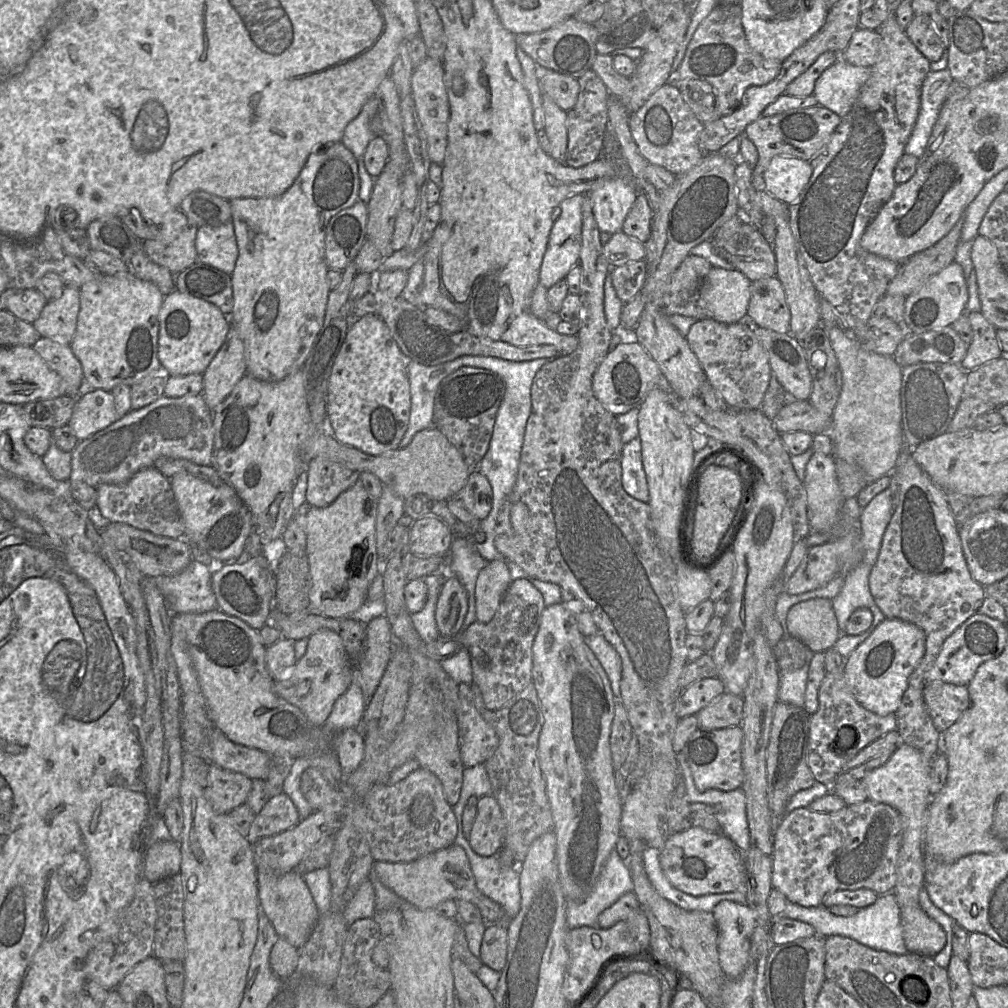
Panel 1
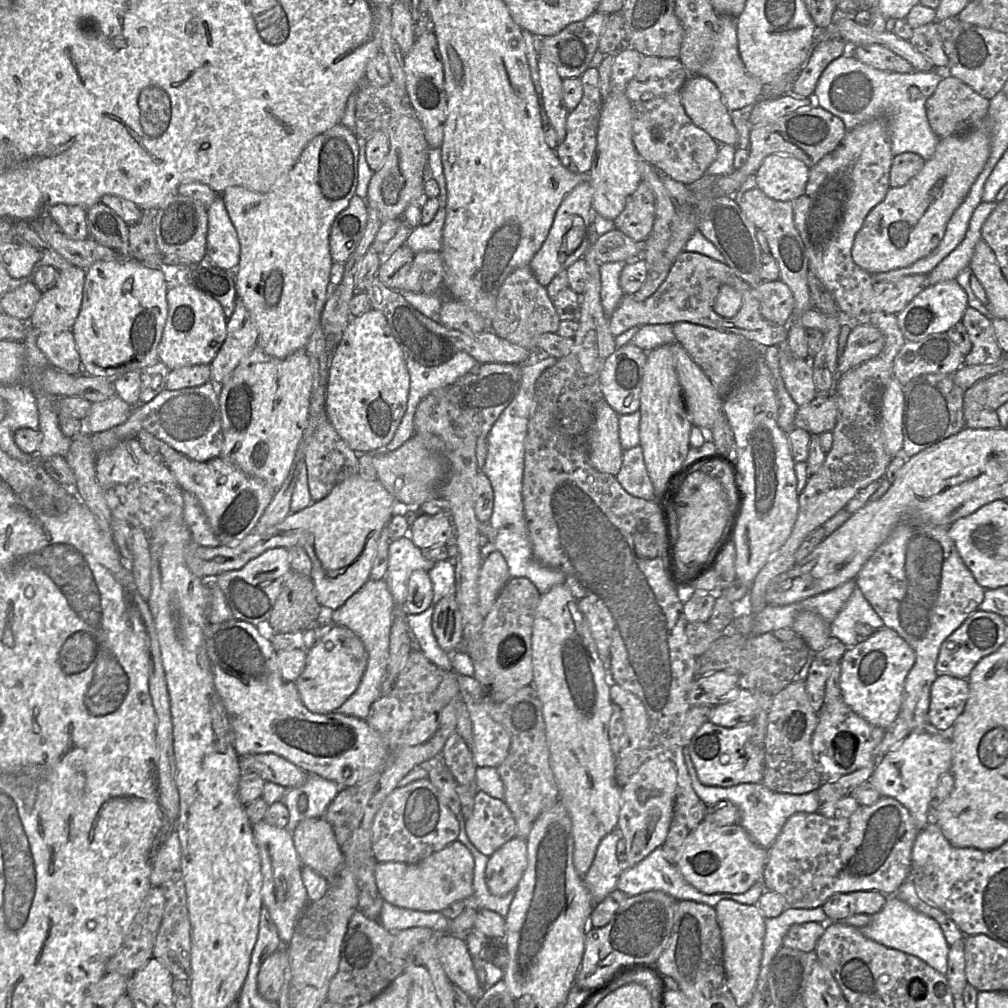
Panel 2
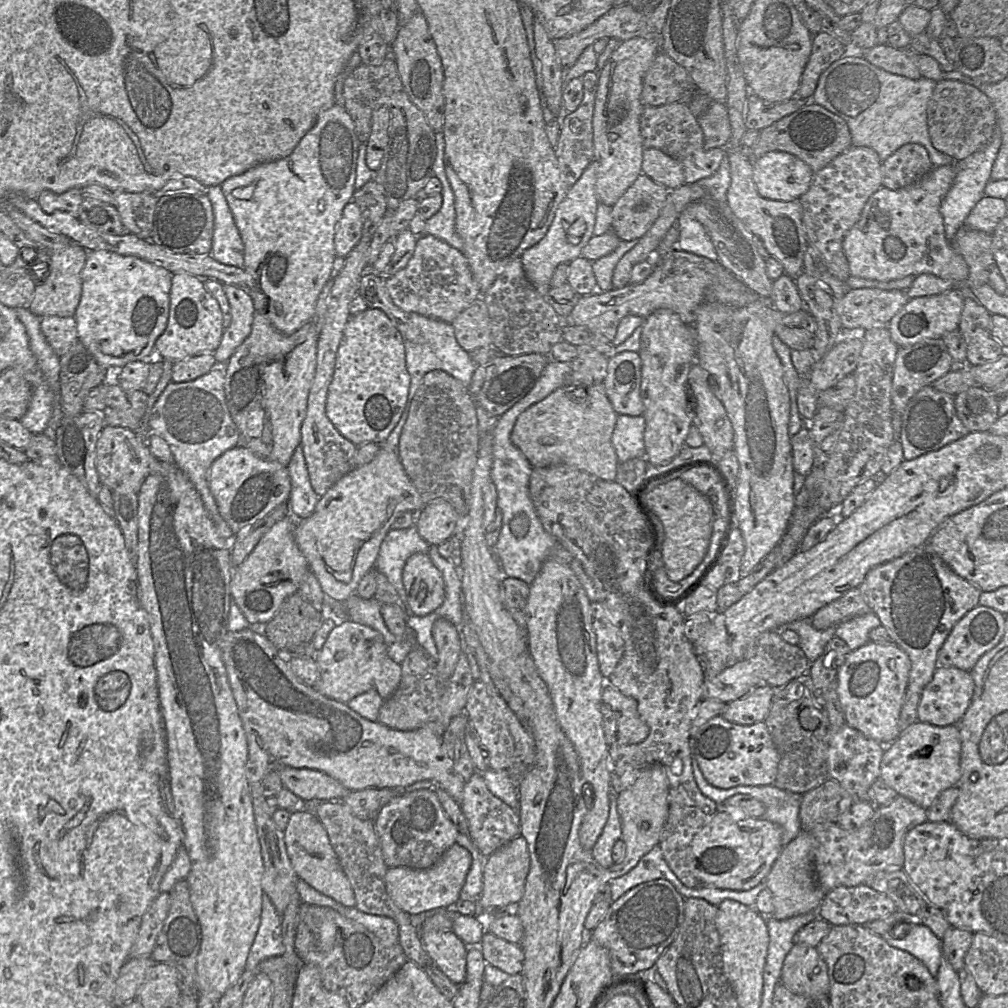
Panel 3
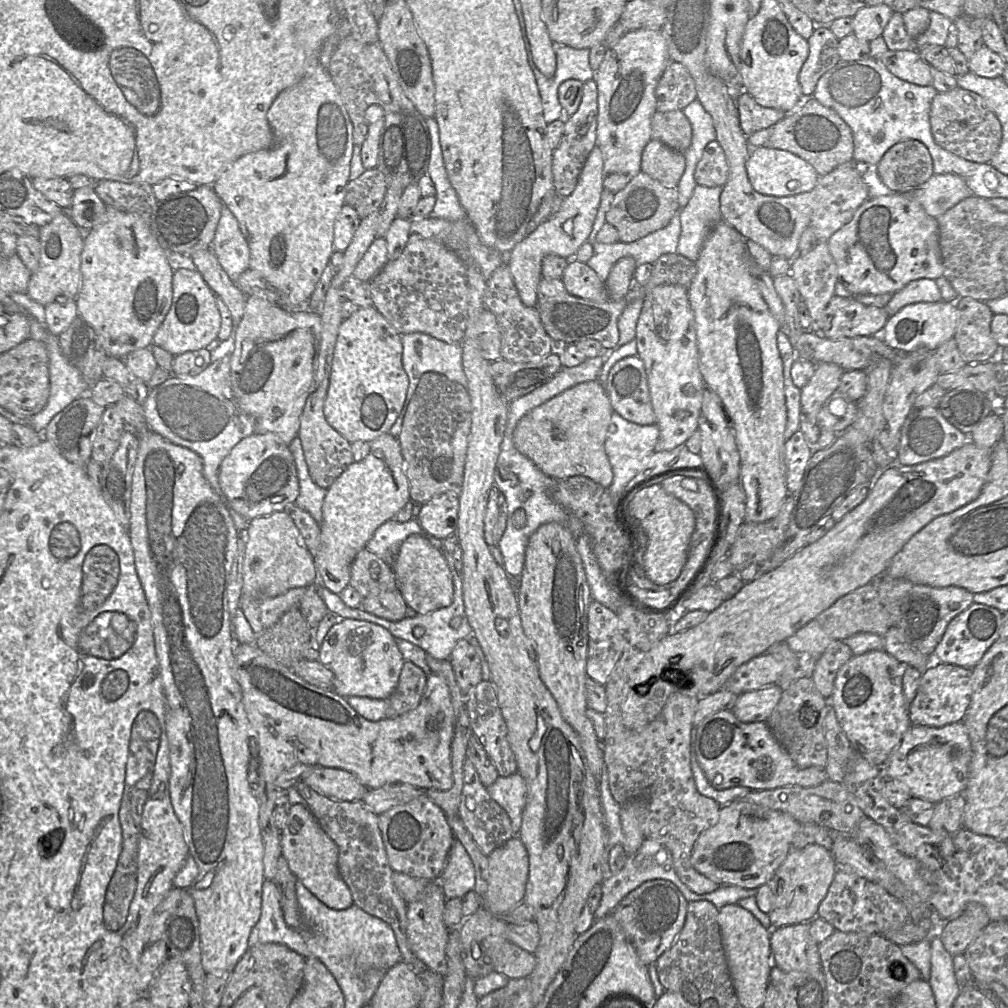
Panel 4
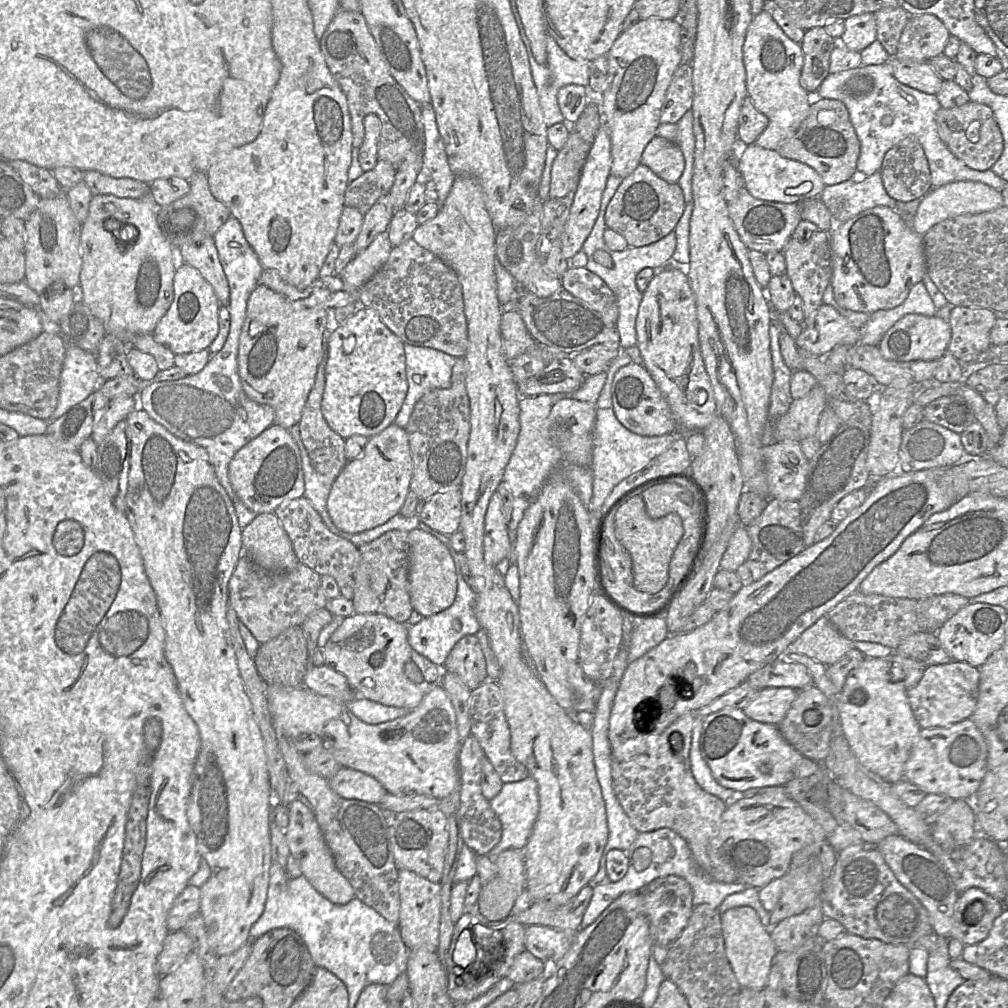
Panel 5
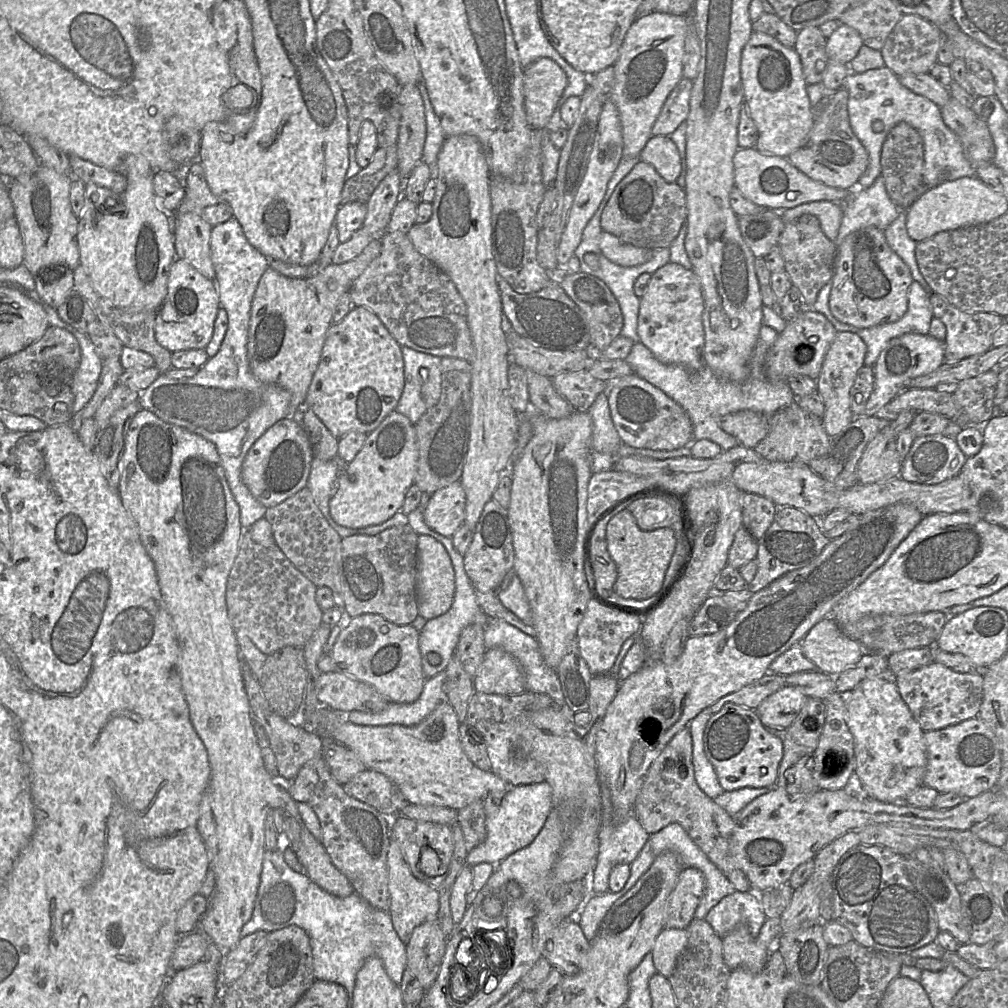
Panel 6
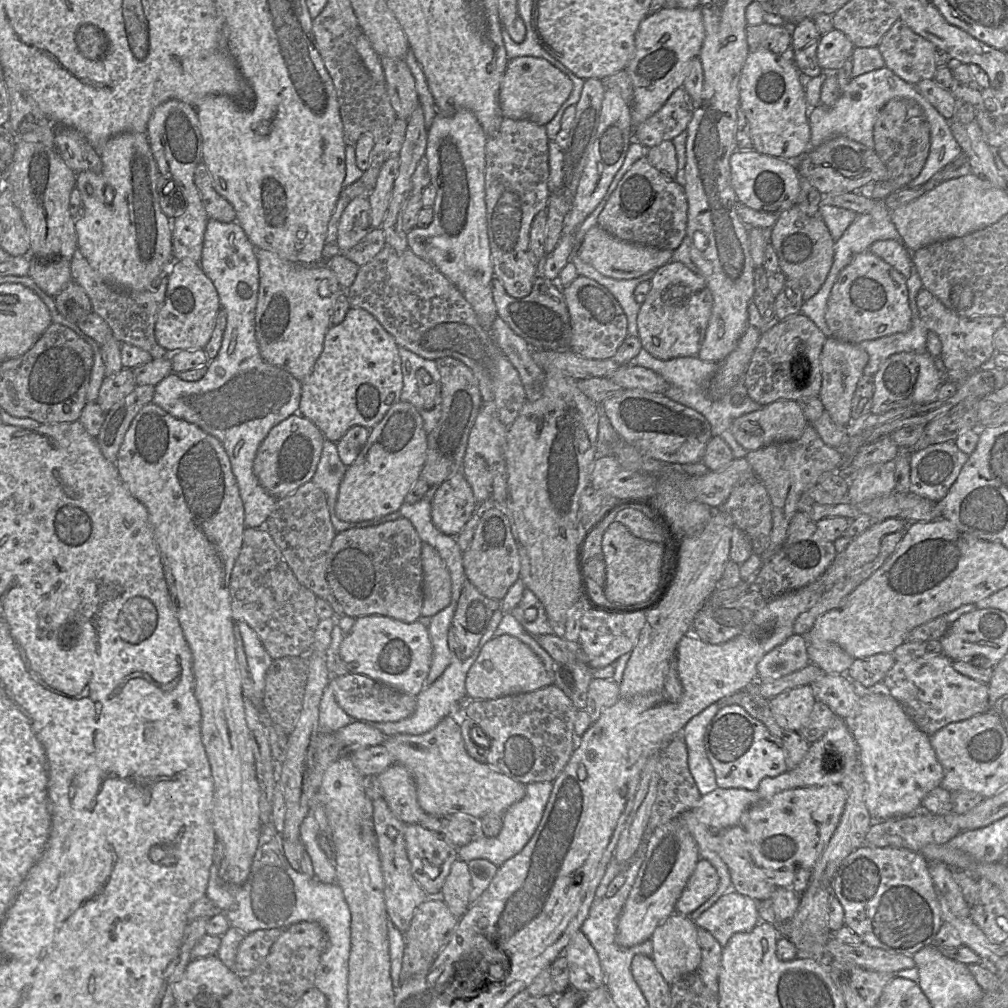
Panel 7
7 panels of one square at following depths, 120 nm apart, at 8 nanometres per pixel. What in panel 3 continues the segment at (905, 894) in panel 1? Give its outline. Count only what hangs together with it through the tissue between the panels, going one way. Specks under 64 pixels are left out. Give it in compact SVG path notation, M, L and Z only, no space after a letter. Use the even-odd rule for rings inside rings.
M916 722L886 747L880 778L899 796L928 810L941 792L958 786L961 777L961 734L958 725L937 727Z

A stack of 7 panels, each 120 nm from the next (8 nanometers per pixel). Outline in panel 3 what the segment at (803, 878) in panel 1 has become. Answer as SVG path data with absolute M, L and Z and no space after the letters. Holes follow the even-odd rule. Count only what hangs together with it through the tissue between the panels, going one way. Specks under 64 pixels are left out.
M897 796L891 804L876 807L873 816L856 831L845 830L835 822L816 825L811 831L817 841L813 866L825 894L839 886L865 885L870 877L882 871L902 869L907 833L927 821L927 810L908 798Z

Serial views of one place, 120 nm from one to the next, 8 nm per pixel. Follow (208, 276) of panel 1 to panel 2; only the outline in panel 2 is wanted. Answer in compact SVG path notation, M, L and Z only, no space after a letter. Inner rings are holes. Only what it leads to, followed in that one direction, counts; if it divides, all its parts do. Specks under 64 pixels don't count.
M207 255L196 265L189 267L187 284L217 300L230 318L234 312L237 291L233 271L214 266Z

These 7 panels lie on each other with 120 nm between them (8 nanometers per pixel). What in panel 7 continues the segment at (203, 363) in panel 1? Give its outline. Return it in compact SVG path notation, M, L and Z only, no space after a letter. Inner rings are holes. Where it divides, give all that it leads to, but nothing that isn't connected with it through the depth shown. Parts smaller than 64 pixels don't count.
M189 258L175 260L169 267L166 296L155 323L157 343L169 354L205 348L212 336L220 309L217 290L200 264Z

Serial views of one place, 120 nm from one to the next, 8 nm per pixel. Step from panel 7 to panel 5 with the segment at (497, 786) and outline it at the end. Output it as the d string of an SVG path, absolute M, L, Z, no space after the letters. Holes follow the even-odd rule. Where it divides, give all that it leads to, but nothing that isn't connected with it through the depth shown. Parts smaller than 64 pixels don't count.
M440 683L427 688L420 704L394 720L369 724L356 717L345 703L309 690L304 685L267 685L266 696L276 735L284 735L300 753L328 744L342 767L349 767L376 778L387 792L396 795L423 794L442 799L460 786L458 754L461 741L451 699Z

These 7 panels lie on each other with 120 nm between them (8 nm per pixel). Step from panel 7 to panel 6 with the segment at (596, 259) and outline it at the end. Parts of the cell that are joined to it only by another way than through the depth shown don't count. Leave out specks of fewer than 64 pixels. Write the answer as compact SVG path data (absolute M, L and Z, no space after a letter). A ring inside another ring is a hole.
M601 231L599 248L609 261L624 267L638 266L648 261L652 250L622 242L615 235Z

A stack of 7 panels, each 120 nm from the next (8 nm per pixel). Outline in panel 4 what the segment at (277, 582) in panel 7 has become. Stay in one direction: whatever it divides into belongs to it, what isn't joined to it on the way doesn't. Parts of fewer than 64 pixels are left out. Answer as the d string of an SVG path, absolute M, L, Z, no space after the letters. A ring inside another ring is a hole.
M307 587L292 588L275 597L250 597L242 594L239 607L255 635L273 626L280 617L294 607L299 607Z

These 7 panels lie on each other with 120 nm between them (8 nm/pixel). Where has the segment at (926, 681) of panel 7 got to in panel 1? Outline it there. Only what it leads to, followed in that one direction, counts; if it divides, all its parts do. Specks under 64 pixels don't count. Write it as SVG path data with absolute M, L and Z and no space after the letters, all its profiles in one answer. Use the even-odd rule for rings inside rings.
M933 681L925 687L925 703L931 708L933 724L944 733L969 707L968 687L943 681Z

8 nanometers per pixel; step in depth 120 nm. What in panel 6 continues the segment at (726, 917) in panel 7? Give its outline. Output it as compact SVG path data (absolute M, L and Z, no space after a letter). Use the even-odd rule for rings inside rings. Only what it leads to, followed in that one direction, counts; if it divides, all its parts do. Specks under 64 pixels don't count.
M736 890L723 897L706 915L705 920L723 938L739 924L748 924L751 935L757 937L767 917L762 901L751 891Z

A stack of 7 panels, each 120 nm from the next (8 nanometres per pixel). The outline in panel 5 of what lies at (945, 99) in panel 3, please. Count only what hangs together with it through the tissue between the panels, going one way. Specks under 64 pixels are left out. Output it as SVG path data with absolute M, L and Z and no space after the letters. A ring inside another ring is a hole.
M969 101L955 108L941 107L936 114L936 121L941 140L970 168L989 170L1000 158L1004 149L1004 139L993 110L989 106Z

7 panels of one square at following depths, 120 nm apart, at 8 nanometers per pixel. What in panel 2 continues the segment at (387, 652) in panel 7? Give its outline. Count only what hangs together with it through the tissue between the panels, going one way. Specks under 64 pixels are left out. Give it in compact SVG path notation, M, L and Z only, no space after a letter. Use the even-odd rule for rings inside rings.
M333 625L307 651L306 665L295 681L305 707L317 714L336 711L358 688L367 665L367 651L359 637L345 626Z

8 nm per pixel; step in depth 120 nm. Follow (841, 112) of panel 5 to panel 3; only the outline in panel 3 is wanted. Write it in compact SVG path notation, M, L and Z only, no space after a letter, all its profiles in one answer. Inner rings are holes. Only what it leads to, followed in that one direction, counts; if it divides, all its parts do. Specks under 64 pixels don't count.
M814 102L801 107L797 111L760 130L758 140L751 149L751 157L754 160L760 158L767 152L784 151L801 159L815 173L824 168L835 157L849 149L851 146L852 139L847 123L841 117Z

